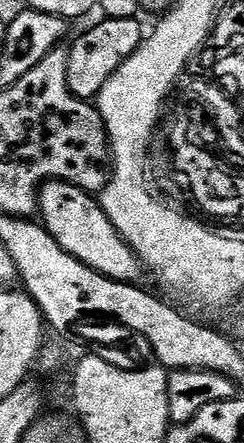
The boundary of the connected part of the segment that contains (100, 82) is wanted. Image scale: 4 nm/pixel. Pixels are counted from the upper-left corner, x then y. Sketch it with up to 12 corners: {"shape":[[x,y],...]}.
{"shape":[[139,17],[104,18],[67,47],[70,92],[95,100],[139,50]]}

